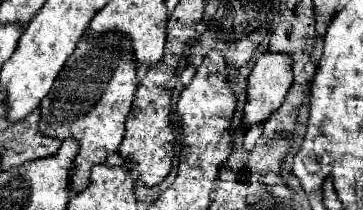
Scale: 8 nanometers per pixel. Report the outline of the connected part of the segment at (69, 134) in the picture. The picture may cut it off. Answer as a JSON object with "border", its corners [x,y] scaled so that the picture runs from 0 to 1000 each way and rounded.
{"border":[[[287,152],[259,181],[226,171],[209,238],[182,286],[154,390],[110,495],[110,629],[127,648],[154,648],[165,667],[209,657],[220,676],[220,724],[204,762],[209,829],[198,886],[226,914],[248,876],[248,810],[264,781],[287,781],[292,752],[325,724],[342,581],[364,514],[380,371],[375,371],[375,276],[364,238],[364,190],[342,152]]]}

